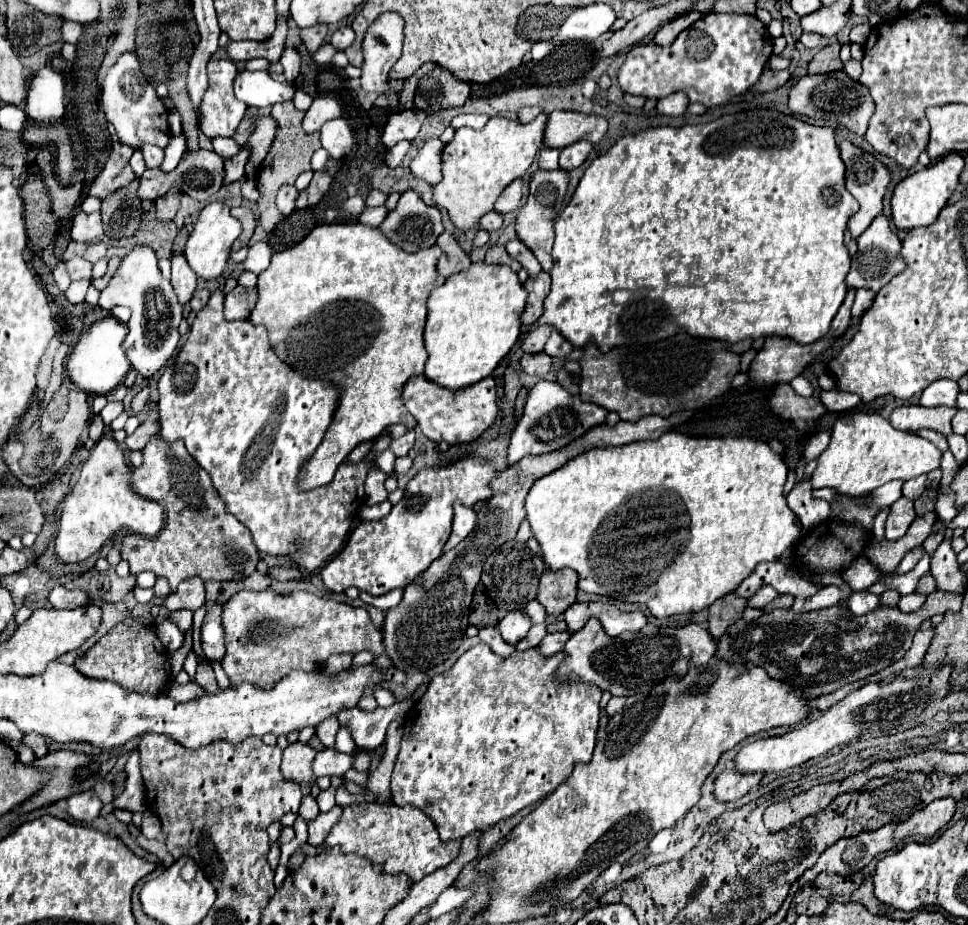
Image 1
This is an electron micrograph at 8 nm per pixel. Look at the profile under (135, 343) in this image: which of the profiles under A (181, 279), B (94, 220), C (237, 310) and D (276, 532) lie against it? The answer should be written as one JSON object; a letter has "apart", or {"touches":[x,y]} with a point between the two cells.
{"A":{"touches":[175,292]},"B":"apart","C":"apart","D":{"touches":[171,358]}}

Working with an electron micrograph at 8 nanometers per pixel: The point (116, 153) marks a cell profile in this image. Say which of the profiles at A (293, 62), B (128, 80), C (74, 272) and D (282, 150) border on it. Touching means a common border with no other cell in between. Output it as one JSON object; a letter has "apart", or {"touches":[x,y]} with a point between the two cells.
{"A":"apart","B":{"touches":[126,145]},"C":"apart","D":"apart"}

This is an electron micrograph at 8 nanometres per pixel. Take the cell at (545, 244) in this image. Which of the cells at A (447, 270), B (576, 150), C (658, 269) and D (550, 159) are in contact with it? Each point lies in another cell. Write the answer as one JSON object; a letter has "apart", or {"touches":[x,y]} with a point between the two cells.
{"A":"apart","B":{"touches":[563,170]},"C":{"touches":[553,241]},"D":{"touches":[548,169]}}

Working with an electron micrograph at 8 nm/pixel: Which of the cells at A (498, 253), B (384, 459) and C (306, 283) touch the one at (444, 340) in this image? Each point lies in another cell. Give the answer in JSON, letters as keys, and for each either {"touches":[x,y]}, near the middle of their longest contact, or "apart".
{"A":{"touches":[501,264]},"B":"apart","C":{"touches":[425,324]}}

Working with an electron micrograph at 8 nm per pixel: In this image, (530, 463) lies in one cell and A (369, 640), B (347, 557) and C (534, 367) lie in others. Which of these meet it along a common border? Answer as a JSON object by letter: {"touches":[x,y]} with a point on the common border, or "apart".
{"A":{"touches":[382,641]},"B":{"touches":[492,490]},"C":"apart"}

